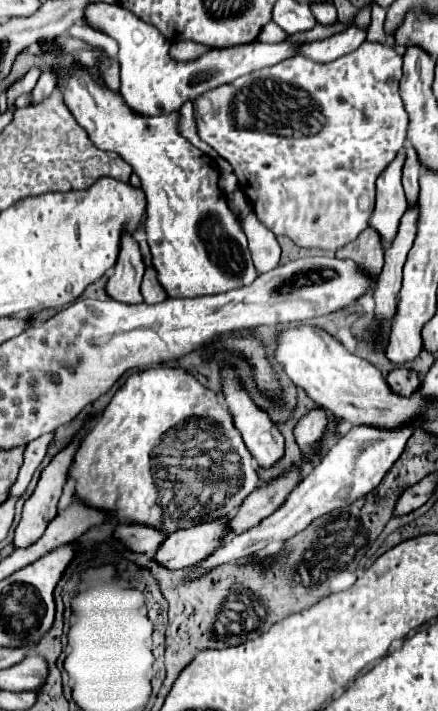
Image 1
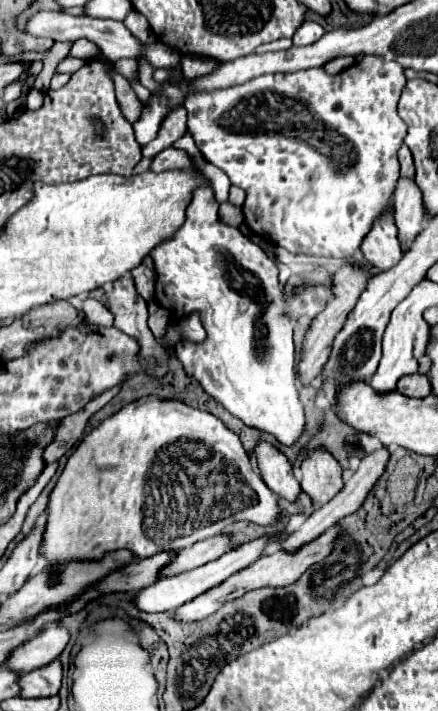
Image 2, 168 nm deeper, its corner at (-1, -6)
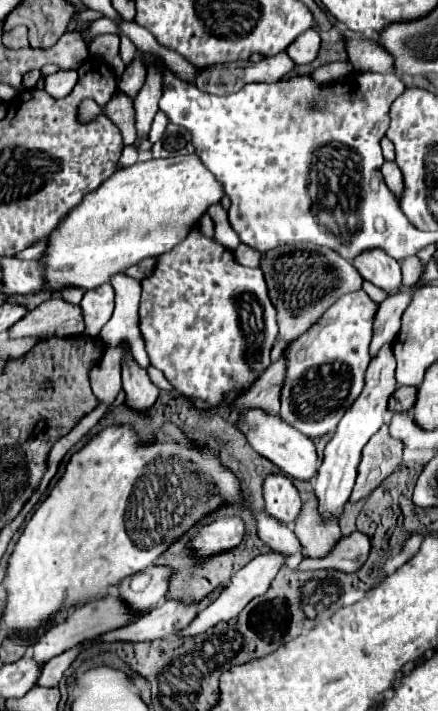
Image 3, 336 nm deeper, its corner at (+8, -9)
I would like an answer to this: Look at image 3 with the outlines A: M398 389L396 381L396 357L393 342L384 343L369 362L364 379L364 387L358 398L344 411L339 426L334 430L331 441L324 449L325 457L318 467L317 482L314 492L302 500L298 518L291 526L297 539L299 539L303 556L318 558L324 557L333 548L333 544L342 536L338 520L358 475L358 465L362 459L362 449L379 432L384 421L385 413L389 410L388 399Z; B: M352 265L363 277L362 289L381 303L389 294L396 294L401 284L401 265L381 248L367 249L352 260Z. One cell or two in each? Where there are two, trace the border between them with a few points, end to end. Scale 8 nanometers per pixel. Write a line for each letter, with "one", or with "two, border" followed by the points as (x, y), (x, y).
A: two, border (314, 492), (313, 494), (318, 499), (319, 512), (324, 516), (332, 516), (337, 520)
B: two, border (363, 279), (380, 286), (388, 294)

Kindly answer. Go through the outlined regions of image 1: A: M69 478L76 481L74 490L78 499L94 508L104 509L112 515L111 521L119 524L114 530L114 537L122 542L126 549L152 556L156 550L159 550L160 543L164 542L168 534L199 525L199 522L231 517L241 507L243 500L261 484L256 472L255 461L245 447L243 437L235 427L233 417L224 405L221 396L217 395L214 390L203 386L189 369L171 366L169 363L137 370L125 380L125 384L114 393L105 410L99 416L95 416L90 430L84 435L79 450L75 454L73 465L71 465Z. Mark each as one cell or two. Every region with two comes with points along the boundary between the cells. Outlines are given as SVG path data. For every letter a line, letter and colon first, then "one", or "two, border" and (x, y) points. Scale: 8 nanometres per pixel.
A: two, border (118, 523), (138, 522), (140, 524), (147, 524), (167, 534)

